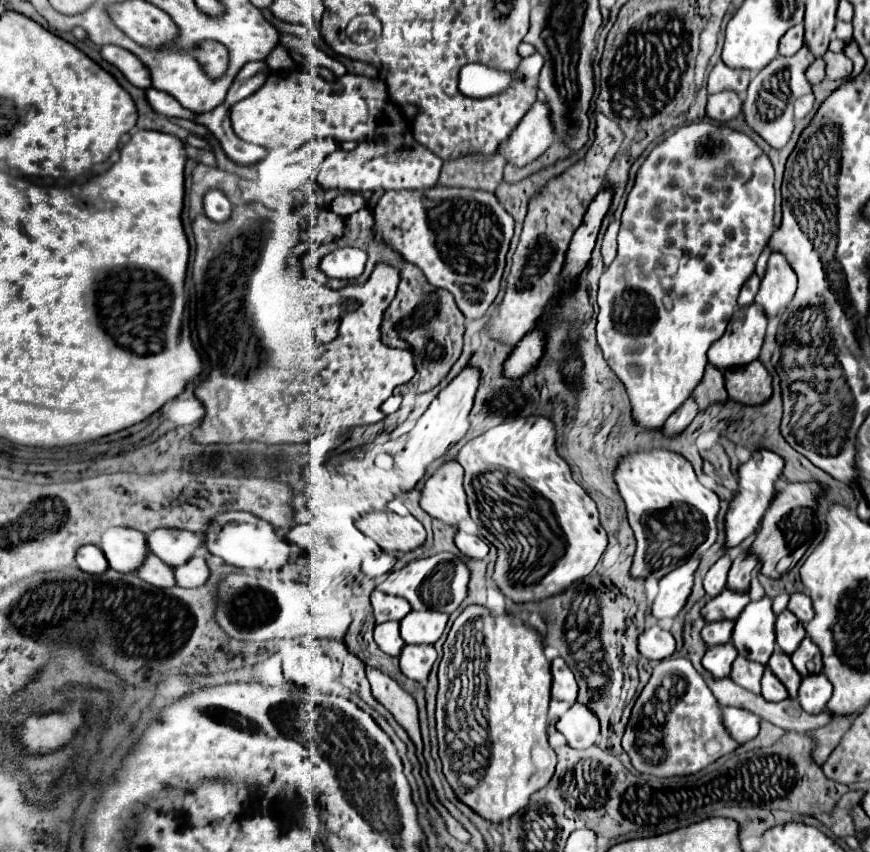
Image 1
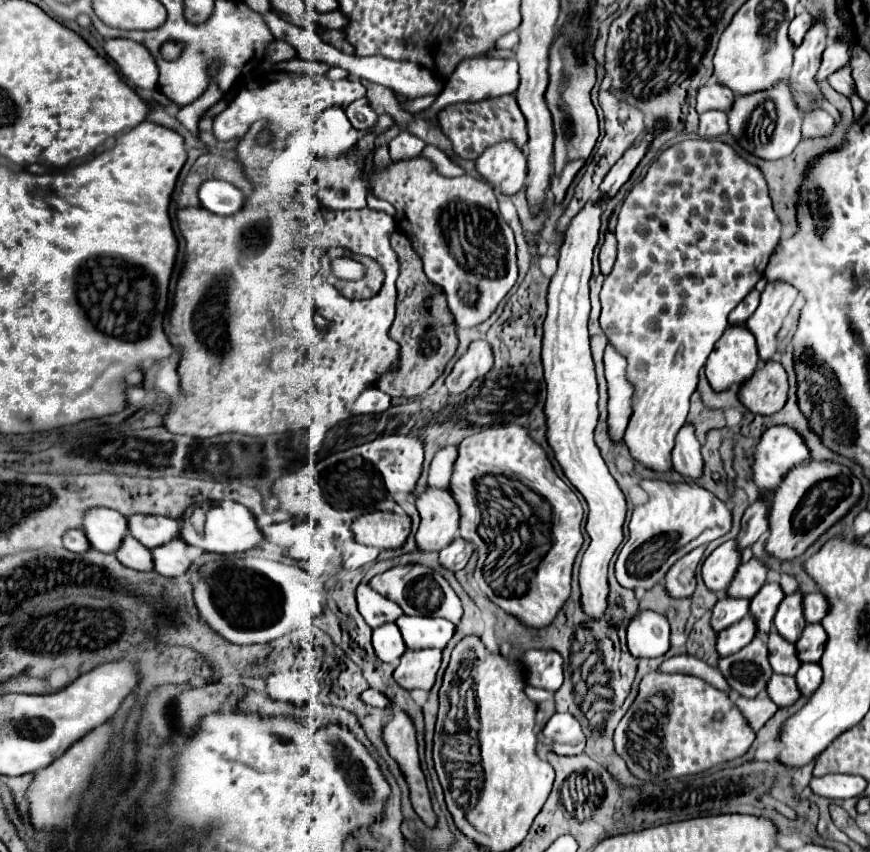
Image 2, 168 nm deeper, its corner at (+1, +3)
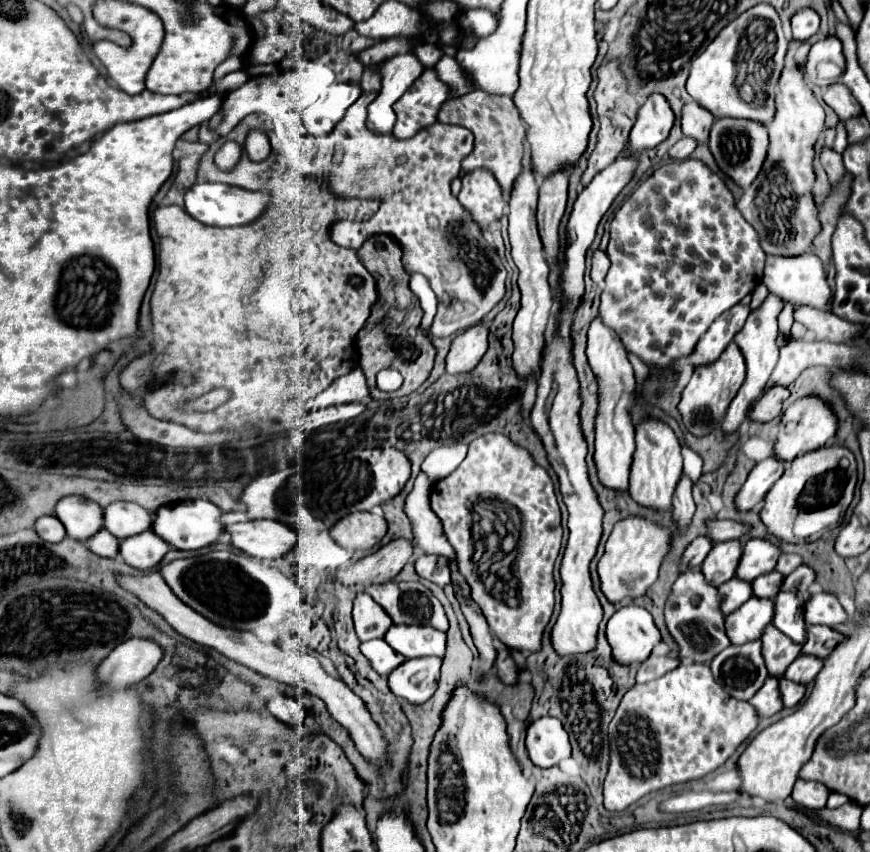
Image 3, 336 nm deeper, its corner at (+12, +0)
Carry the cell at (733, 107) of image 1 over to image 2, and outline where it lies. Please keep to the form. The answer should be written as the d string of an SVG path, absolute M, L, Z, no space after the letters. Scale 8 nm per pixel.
M712 109L712 111L700 115L700 127L698 127L700 137L712 139L726 131L728 131L728 113L720 113L718 109Z

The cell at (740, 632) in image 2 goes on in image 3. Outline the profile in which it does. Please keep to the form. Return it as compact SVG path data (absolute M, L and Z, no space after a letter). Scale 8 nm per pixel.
M749 598L741 608L727 616L725 628L731 644L745 644L761 638L765 626L773 620L773 600Z

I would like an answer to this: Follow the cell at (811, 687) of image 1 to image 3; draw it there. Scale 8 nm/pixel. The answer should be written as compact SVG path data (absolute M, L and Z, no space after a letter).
M801 654L787 670L785 670L785 678L797 682L797 684L809 684L813 682L813 678L821 672L823 668L823 660L817 656L809 656L809 654Z

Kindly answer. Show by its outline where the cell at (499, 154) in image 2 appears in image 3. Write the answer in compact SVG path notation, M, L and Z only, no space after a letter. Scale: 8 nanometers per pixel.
M483 168L463 176L463 188L457 200L471 214L481 232L501 220L507 204L501 194L501 186L491 176L491 172Z

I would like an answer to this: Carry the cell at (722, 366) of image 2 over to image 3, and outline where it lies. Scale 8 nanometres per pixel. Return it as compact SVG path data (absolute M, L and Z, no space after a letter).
M731 342L725 348L725 352L719 356L719 360L715 360L709 366L699 366L693 372L689 384L685 386L681 402L677 406L677 410L681 414L681 420L683 420L683 428L687 432L691 432L693 436L711 434L723 422L727 406L735 398L735 394L741 388L743 380L745 380L745 360L743 360L741 350L737 348L737 344Z

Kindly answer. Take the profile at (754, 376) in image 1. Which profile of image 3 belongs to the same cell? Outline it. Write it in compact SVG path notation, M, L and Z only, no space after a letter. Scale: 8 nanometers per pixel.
M781 386L767 388L763 398L759 402L755 402L755 406L751 408L753 412L749 412L749 418L757 420L757 422L769 422L773 418L779 418L783 414L787 398L789 398L787 388L781 388Z

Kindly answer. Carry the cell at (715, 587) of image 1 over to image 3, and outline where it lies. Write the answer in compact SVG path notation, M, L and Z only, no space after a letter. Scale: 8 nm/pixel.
M739 540L715 544L701 566L709 584L721 586L725 580L731 580L735 576L741 554L743 554L743 544Z

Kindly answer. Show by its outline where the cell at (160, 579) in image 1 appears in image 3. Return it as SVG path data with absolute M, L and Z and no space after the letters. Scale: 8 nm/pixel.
M101 528L101 532L93 538L89 538L89 542L85 542L87 548L99 556L107 556L107 558L115 558L117 556L117 538L107 532L105 528Z

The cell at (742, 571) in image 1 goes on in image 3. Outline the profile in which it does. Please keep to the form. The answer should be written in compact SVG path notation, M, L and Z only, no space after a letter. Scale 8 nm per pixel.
M775 456L761 460L751 470L745 486L741 488L741 492L737 496L737 508L739 510L751 510L759 502L763 502L763 498L769 492L769 488L773 486L773 482L777 482L783 476L783 470L785 470L785 462L781 462Z

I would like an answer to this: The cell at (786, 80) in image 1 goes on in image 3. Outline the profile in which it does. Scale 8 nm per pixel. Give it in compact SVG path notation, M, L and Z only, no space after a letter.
M721 118L711 128L709 150L711 150L719 170L723 174L727 174L741 188L747 188L759 174L761 162L765 160L765 154L767 154L767 146L769 146L769 134L767 134L767 128L759 122Z

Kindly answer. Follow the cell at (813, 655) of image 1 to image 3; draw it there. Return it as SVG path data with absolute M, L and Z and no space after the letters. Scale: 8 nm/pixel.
M809 626L807 628L807 642L803 644L803 652L813 654L817 658L827 658L843 638L845 638L845 634L837 632L835 628Z

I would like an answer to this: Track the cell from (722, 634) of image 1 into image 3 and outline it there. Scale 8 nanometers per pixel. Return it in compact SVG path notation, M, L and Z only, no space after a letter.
M733 578L725 584L719 586L719 596L721 596L721 610L725 614L731 614L733 610L737 610L743 602L747 602L753 596L753 588L751 582L745 582L741 578Z

